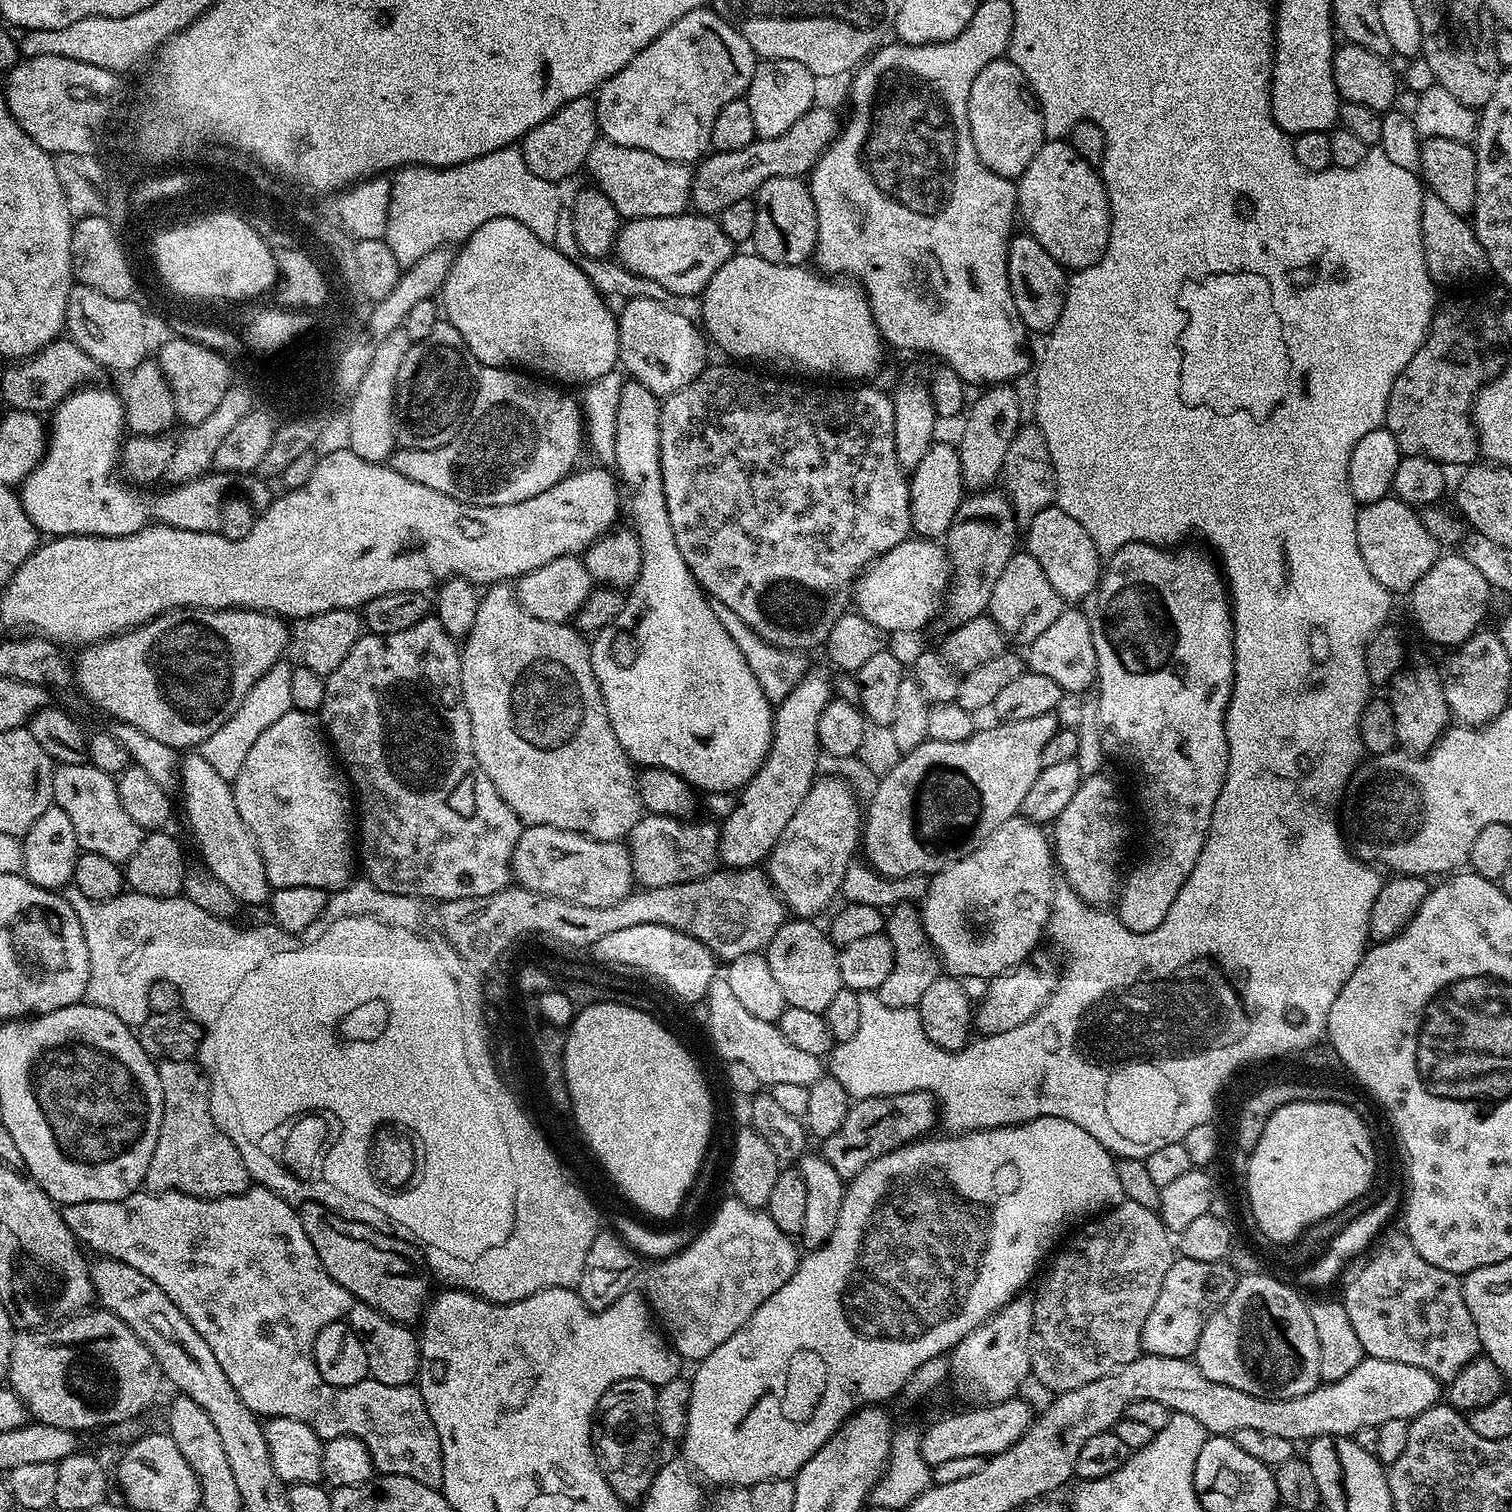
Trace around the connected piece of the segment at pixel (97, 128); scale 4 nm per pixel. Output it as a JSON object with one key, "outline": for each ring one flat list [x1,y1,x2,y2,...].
{"outline":[[30,56,21,59,11,70,6,73,8,85,2,88,2,94,8,103,8,109,12,117,22,126,22,130,26,130,26,134,30,134,30,138,34,138,34,142,38,142,38,146,42,146,42,150,53,154,90,154,97,151,101,147,100,139,106,136,106,129,109,127,112,112,116,112,120,108,120,103,124,100,124,88,120,85,121,77,117,73,110,70,102,70,102,66,90,66,90,62,78,62,74,58,62,58,61,56]]}

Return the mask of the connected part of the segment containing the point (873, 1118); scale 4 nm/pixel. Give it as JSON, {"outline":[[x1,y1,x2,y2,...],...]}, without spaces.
{"outline":[[907,1092,889,1096,871,1096,865,1100,855,1101,849,1107,845,1120,830,1138,822,1142,822,1154,826,1162,834,1168,846,1182,857,1176,874,1158,890,1154,903,1144,927,1137,933,1131,937,1120,938,1101,929,1092]]}

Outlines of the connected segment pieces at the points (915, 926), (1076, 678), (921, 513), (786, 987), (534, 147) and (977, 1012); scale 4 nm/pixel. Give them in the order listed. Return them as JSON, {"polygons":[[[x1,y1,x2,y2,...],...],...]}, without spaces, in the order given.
{"polygons":[[[915,903,895,905,887,913,886,928,894,946,894,970,890,970,886,982,882,982,878,993,880,1001,891,1008,916,1008,922,994,926,994,930,987,930,982,934,982,941,975,942,965,935,951,926,943,920,910]],[[1065,607,1058,618,1054,618,1054,623,1042,630,1042,634,1038,634,1038,638,1034,638,1034,642,1026,648,1027,671,1046,674,1046,678,1058,682,1058,686,1066,694,1084,692,1091,684,1093,687,1097,683,1092,621,1076,608,1079,607]],[[933,443,926,450,922,462,918,462,918,466,911,469,908,493,912,532,925,540,947,537,949,528,956,523,958,506,966,495,959,451,953,445,951,448,948,444]],[[808,918,785,919,778,934,774,934,774,938,768,943,766,955,770,971,774,973,774,979,782,989,782,998,787,1007,814,1010,821,1014,827,1010,834,994,838,994,842,986,838,970,840,954,821,925,819,928,816,922]],[[579,96,563,104,557,112,550,114,550,118,538,122,538,126,530,129,519,141,518,147,526,158,526,166,530,166,538,178,561,182,587,165,588,155,597,138,595,99,592,96]],[[1048,960,1044,968,1040,964,1025,962,1013,968,1011,972,1004,973,1003,976,993,976,987,981,984,997,974,1008,974,1024,978,1029,979,1035,987,1038,994,1034,1006,1034,1006,1030,1014,1030,1014,1026,1022,1026,1038,1010,1044,1007,1044,1004,1050,998,1050,994,1056,989,1058,979,1058,964]]]}

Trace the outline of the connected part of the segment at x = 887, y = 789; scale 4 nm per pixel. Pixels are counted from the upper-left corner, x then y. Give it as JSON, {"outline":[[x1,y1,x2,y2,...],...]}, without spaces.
{"outline":[[1047,712,1038,718,1026,718,1022,722,996,722,993,728,984,728,973,731,970,738,962,742,938,742,937,740,926,739,914,750,903,753,900,761,889,770,885,776,879,777,874,794,867,801,866,811,862,816,862,856,879,876,889,878,903,878,906,876,919,876,921,874,935,874,943,868,948,868,962,857,970,855,983,840,990,838,998,826,1002,826,1007,820,1013,819,1023,809,1026,802,1026,794,1030,794,1030,786,1034,786,1034,778,1038,778,1040,769,1044,767,1042,762,1042,750,1046,750,1046,742,1054,738,1058,727,1057,717]]}

